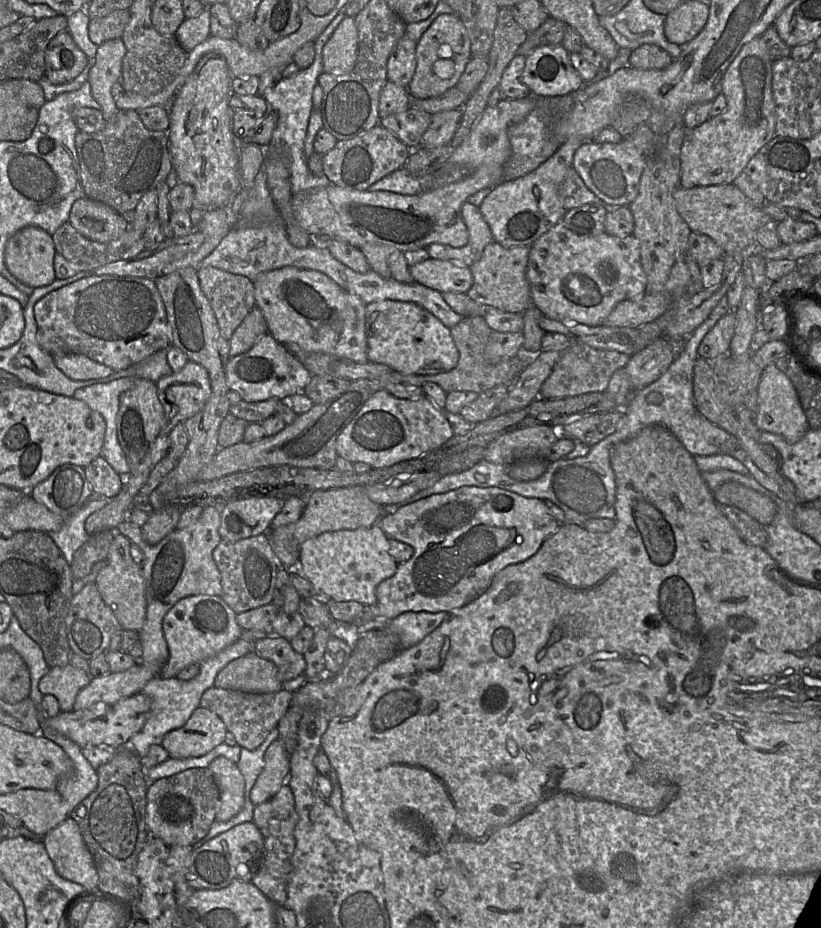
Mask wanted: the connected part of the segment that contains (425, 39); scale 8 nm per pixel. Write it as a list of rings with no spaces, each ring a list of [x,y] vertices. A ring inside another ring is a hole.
[[[441,14],[417,43],[415,73],[407,87],[409,96],[432,98],[456,86],[471,57],[471,41],[461,19],[456,14]]]

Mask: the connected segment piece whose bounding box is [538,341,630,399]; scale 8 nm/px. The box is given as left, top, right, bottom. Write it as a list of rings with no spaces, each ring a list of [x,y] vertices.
[[[580,341],[573,343],[561,353],[550,375],[540,387],[539,398],[563,398],[577,396],[591,392],[604,392],[607,390],[612,374],[629,361],[627,354],[614,351],[596,349]]]

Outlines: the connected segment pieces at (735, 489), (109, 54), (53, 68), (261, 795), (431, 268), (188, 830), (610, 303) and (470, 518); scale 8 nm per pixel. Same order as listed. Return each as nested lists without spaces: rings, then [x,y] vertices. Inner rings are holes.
[[[736,482],[720,485],[713,497],[718,504],[736,507],[763,525],[770,524],[777,512],[772,498]]]
[[[121,39],[104,42],[97,48],[87,82],[90,84],[93,99],[99,104],[105,121],[115,116],[117,107],[111,89],[118,83],[122,74],[122,61],[126,54]]]
[[[64,30],[56,34],[47,45],[44,76],[53,85],[67,84],[83,71],[87,63],[87,56],[71,34]]]
[[[275,739],[264,755],[264,768],[254,783],[250,799],[255,806],[271,799],[287,781],[290,755],[283,743]]]
[[[429,258],[409,267],[415,283],[440,293],[466,293],[473,283],[470,267],[451,261]]]
[[[208,767],[191,768],[150,782],[146,805],[150,836],[162,840],[168,847],[192,846],[207,835],[219,807],[219,788]]]
[[[559,222],[529,247],[526,278],[530,287],[532,305],[551,319],[563,323],[600,326],[617,303],[623,300],[640,299],[646,294],[647,278],[641,265],[639,241],[634,235],[623,238],[607,233],[582,236],[575,234]]]
[[[463,486],[455,490],[451,490],[441,494],[434,494],[414,502],[404,503],[398,505],[392,512],[385,513],[377,522],[380,524],[384,532],[395,540],[402,541],[413,547],[413,555],[411,558],[403,563],[398,563],[396,573],[383,580],[376,587],[377,603],[375,605],[365,606],[362,616],[357,623],[364,623],[376,619],[391,620],[400,614],[408,611],[420,612],[426,611],[430,613],[449,612],[455,608],[460,608],[472,602],[480,595],[482,595],[489,587],[493,578],[505,567],[523,562],[533,556],[541,547],[542,543],[552,534],[554,534],[560,524],[547,512],[545,502],[538,498],[528,498],[521,496],[512,491],[499,487],[475,487]]]

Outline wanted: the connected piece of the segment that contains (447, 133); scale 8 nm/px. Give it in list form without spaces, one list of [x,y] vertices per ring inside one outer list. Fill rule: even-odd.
[[[462,108],[443,111],[432,115],[431,123],[422,136],[421,146],[440,147],[453,138],[459,125]]]

